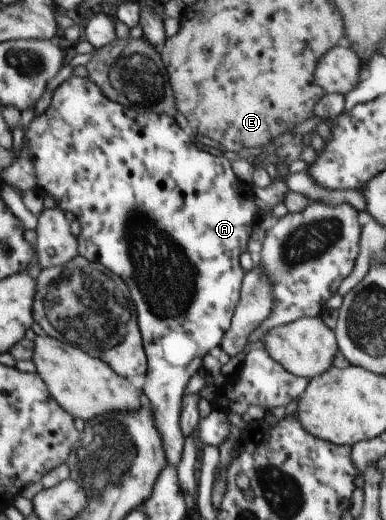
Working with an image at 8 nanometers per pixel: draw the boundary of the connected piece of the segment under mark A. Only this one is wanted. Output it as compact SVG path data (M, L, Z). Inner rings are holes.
M70 75L52 91L48 108L38 117L28 123L23 134L23 144L28 147L31 154L32 164L36 175L37 193L41 196L52 196L55 206L61 211L68 210L76 220L76 227L79 231L79 253L87 261L99 262L107 270L116 275L128 287L129 295L135 306L136 320L141 333L141 341L144 345L145 355L148 357L148 370L144 374L144 384L141 391L147 398L146 404L153 413L153 422L161 435L164 445L165 464L175 466L180 462L183 442L186 436L179 427L181 420L183 393L186 386L200 369L203 368L203 359L206 354L214 353L225 334L229 330L234 307L238 302L238 288L242 270L238 266L238 252L244 252L246 240L250 236L254 218L258 216L258 208L254 201L254 192L248 183L240 182L224 154L214 156L204 150L198 150L190 138L176 126L173 117L153 113L150 110L139 110L133 107L126 107L120 103L108 100L88 77L76 77Z

